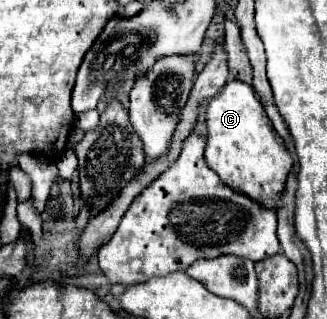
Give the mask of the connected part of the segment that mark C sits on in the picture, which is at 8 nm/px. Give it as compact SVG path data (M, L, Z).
M239 78L229 80L217 96L207 102L205 110L207 146L205 162L233 190L247 194L263 206L277 208L285 178L293 168L293 158L283 140L273 130L251 84Z

